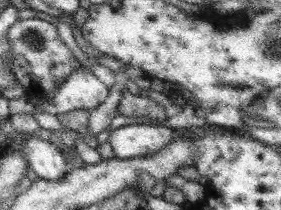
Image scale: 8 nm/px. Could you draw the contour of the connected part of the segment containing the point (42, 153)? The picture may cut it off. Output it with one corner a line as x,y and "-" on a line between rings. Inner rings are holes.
25,138
18,152
22,152
26,164
38,179
57,181
69,170
69,164
66,163
58,148
49,142
37,138

